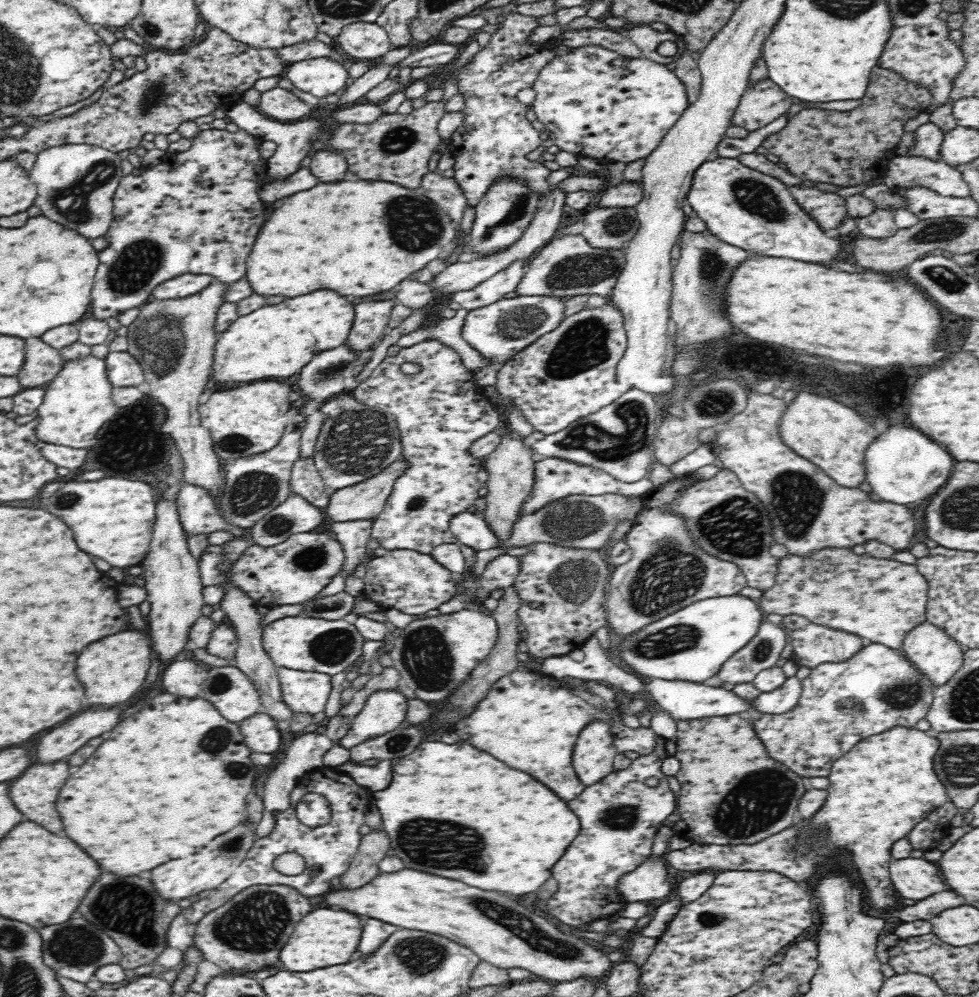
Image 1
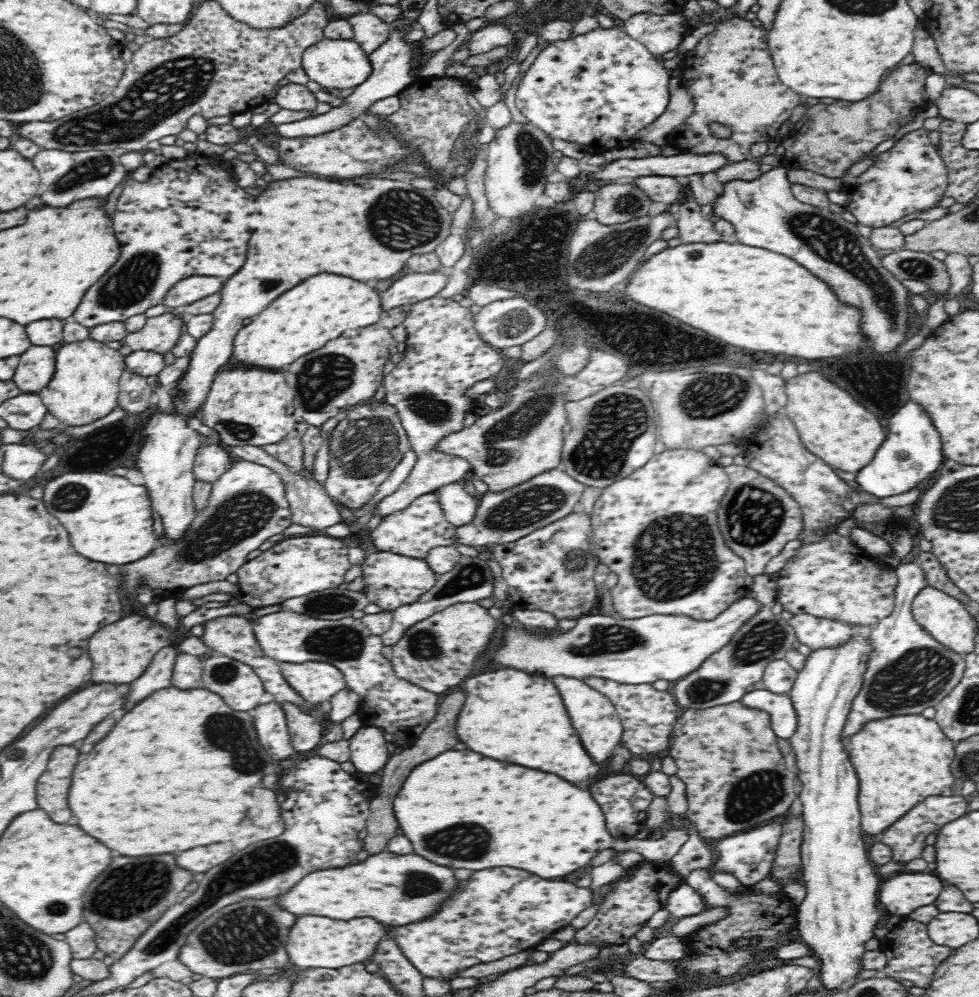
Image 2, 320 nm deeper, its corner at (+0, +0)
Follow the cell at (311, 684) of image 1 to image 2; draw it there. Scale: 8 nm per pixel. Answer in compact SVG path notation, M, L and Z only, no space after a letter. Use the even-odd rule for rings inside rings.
M284 662L279 667L288 684L312 705L330 700L339 690L347 687L342 671L330 662Z

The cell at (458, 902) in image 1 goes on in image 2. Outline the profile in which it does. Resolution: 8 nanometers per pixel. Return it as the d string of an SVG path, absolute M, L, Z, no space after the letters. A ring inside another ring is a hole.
M381 851L366 860L336 868L336 870L315 870L304 876L284 896L274 898L280 908L304 916L326 916L334 920L352 920L358 916L370 916L388 926L404 926L432 916L438 904L456 894L458 880L454 870L428 862L418 854L395 854Z

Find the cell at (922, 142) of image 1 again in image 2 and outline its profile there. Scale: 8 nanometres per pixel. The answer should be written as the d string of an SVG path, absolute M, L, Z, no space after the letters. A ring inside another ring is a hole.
M922 127L876 156L860 176L844 178L840 191L847 194L846 210L852 212L858 224L878 228L912 212L934 208L946 192L947 172L943 158L929 139L929 130Z

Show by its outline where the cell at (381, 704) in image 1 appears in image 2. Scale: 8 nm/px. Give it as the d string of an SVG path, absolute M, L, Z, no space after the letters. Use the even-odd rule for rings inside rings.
M361 726L349 738L350 760L360 774L382 770L391 757L391 745L384 740L384 731L378 726Z

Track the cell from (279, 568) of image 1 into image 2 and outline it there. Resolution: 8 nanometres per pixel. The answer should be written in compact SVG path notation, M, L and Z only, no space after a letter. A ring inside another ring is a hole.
M324 533L285 538L269 550L262 551L257 558L245 562L237 570L240 584L239 602L257 609L336 588L344 582L344 574L350 570L349 549L350 547L344 544L344 539L330 537Z

